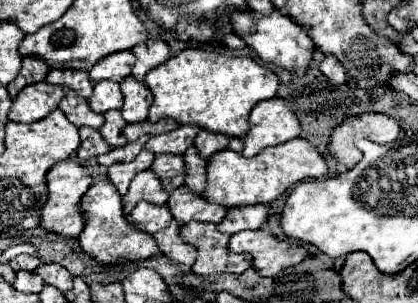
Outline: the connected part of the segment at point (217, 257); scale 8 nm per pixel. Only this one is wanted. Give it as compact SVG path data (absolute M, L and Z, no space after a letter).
M189 221L181 227L181 237L197 247L197 261L191 267L197 275L243 273L251 267L251 257L247 257L247 253L231 253L231 235L219 233L215 223Z

